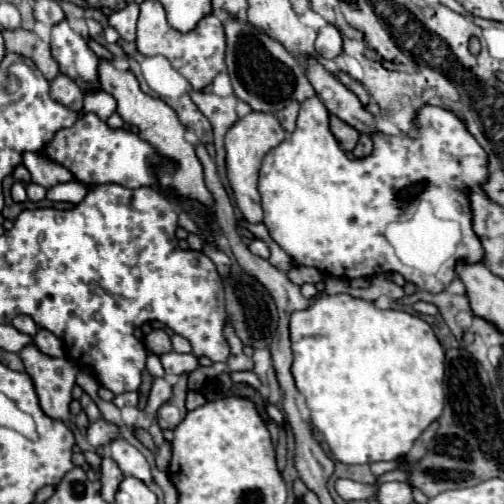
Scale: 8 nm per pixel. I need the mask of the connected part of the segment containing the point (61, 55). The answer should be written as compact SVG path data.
M60 21L58 25L52 27L50 49L52 57L56 57L60 73L70 77L82 89L82 93L100 91L98 81L100 59L92 53L88 41L70 29L68 21Z

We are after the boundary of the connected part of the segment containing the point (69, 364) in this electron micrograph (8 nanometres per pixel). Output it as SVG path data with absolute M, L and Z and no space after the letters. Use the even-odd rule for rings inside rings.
M26 345L20 351L26 373L36 385L42 411L60 421L70 421L68 405L72 401L72 387L78 375L78 365L66 357L48 357L36 349L36 345Z

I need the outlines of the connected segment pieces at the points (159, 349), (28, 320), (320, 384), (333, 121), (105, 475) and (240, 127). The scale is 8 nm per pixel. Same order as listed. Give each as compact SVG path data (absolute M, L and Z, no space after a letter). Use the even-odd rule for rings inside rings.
M154 329L152 333L148 333L144 337L144 345L150 353L154 355L162 355L162 353L168 353L172 351L172 343L170 343L170 337L162 331L162 329Z
M18 315L18 317L14 317L12 325L14 325L20 333L26 333L26 335L30 335L30 337L34 337L36 331L38 331L38 325L36 325L36 323L32 321L32 317L28 317L28 315Z
M322 295L314 305L310 305L304 311L292 313L290 319L290 339L292 339L292 351L294 351L294 363L292 363L292 375L296 381L298 391L304 395L306 405L310 409L310 419L314 427L322 433L326 445L330 447L330 453L336 461L346 463L346 465L362 465L362 463L374 463L374 461L394 461L402 455L406 455L414 441L424 433L424 429L434 423L444 407L444 349L440 341L436 339L432 327L422 321L416 315L410 315L406 311L394 311L394 309L376 309L370 301L364 299L354 299L350 295Z
M330 115L330 129L332 129L332 135L336 137L336 141L340 143L340 147L344 151L352 151L354 145L358 143L360 133L356 133L356 129L352 129L352 125L340 121L338 117Z
M104 457L102 459L102 477L100 477L100 481L102 481L102 491L100 493L102 493L104 501L108 501L108 503L114 501L114 493L116 493L118 485L122 483L122 479L124 479L124 475L118 469L116 461L110 459L110 457Z
M248 113L246 117L238 119L232 129L226 133L226 167L228 167L228 181L234 191L234 199L238 209L242 211L244 219L248 223L260 223L262 221L262 205L260 205L260 193L256 189L258 183L258 171L262 157L280 145L286 139L286 131L282 129L280 121L270 113Z

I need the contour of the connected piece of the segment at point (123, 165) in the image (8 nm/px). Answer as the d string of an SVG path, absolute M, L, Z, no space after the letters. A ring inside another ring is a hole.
M86 113L80 117L70 129L60 129L54 139L44 149L50 159L58 161L66 169L74 173L78 181L84 185L100 185L100 183L120 183L128 189L136 187L156 187L154 165L160 161L158 153L142 141L136 133L126 129L110 129L102 119L94 113Z

